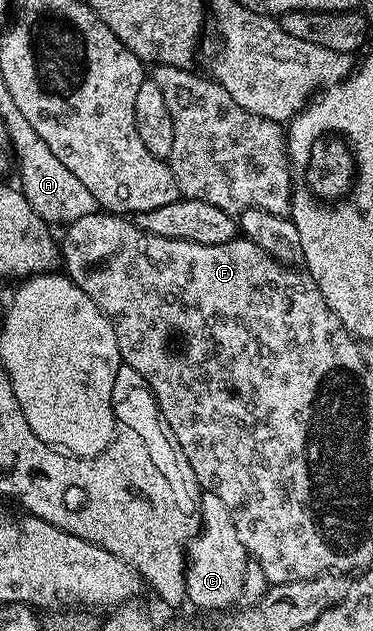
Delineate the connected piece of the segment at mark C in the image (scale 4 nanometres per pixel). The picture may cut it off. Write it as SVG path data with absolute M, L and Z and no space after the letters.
M204 493L199 500L201 525L195 539L189 547L189 561L187 563L187 602L200 606L203 610L223 610L236 601L240 601L243 593L243 581L247 571L249 557L245 544L241 544L241 536L237 536L237 528L231 519L231 510L221 500L221 496Z

